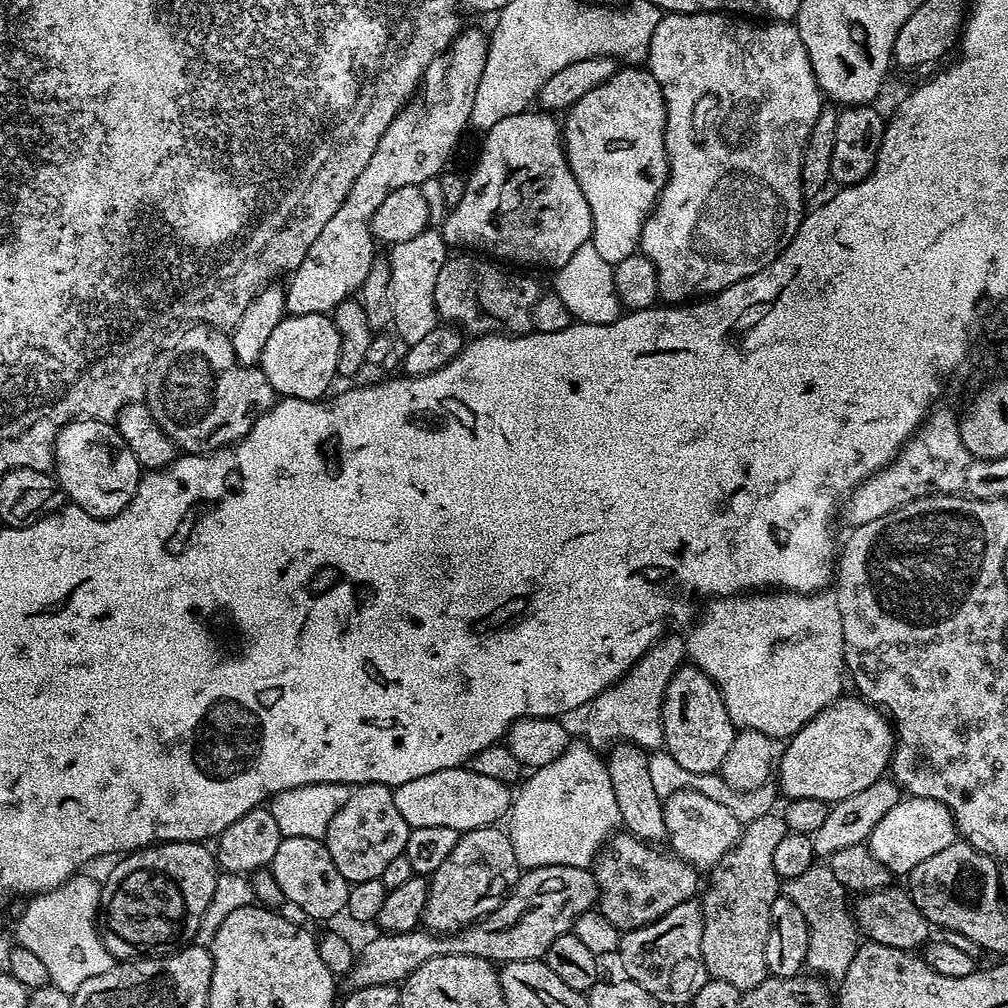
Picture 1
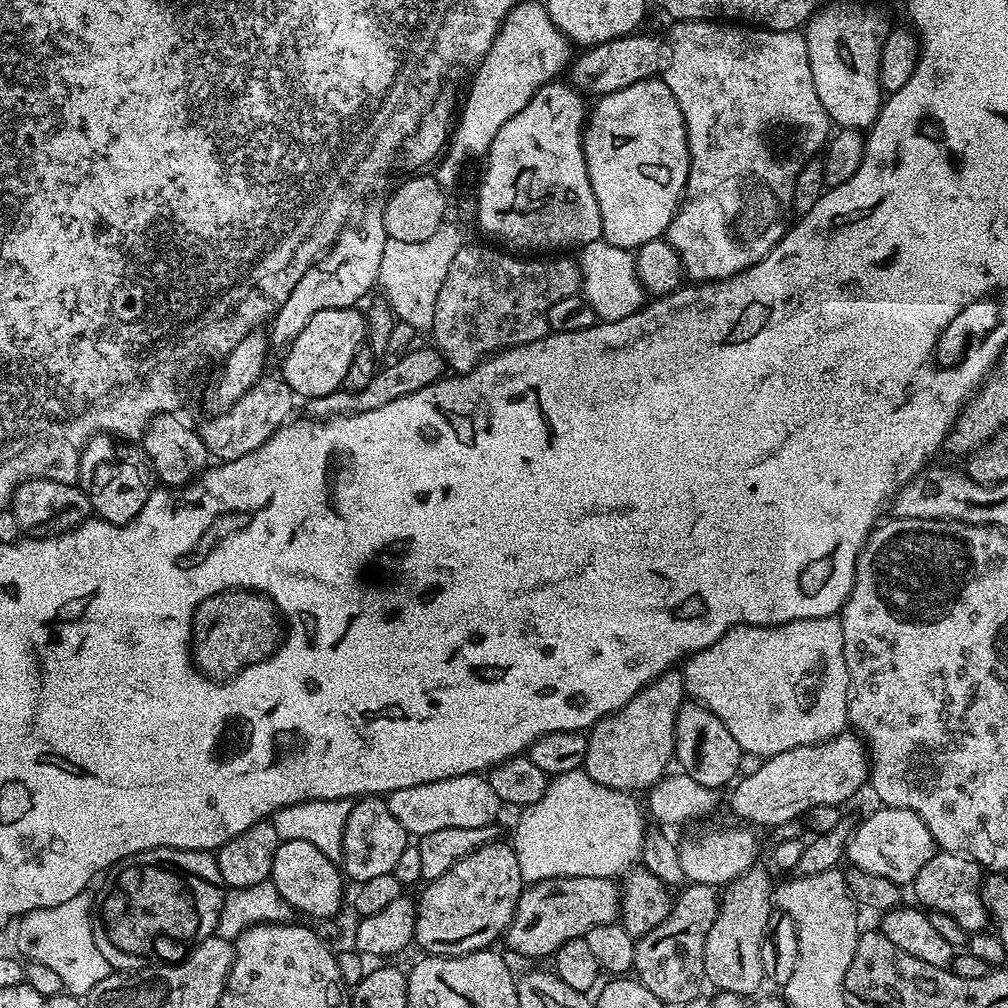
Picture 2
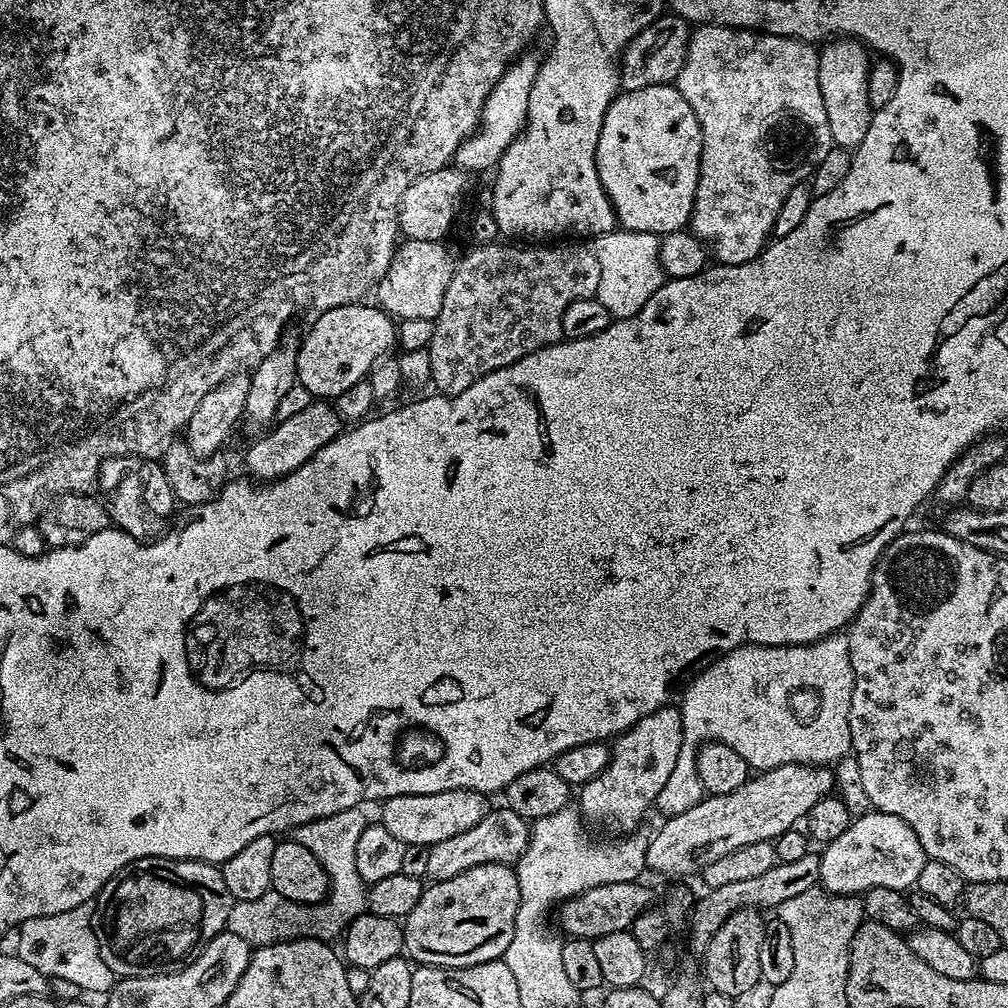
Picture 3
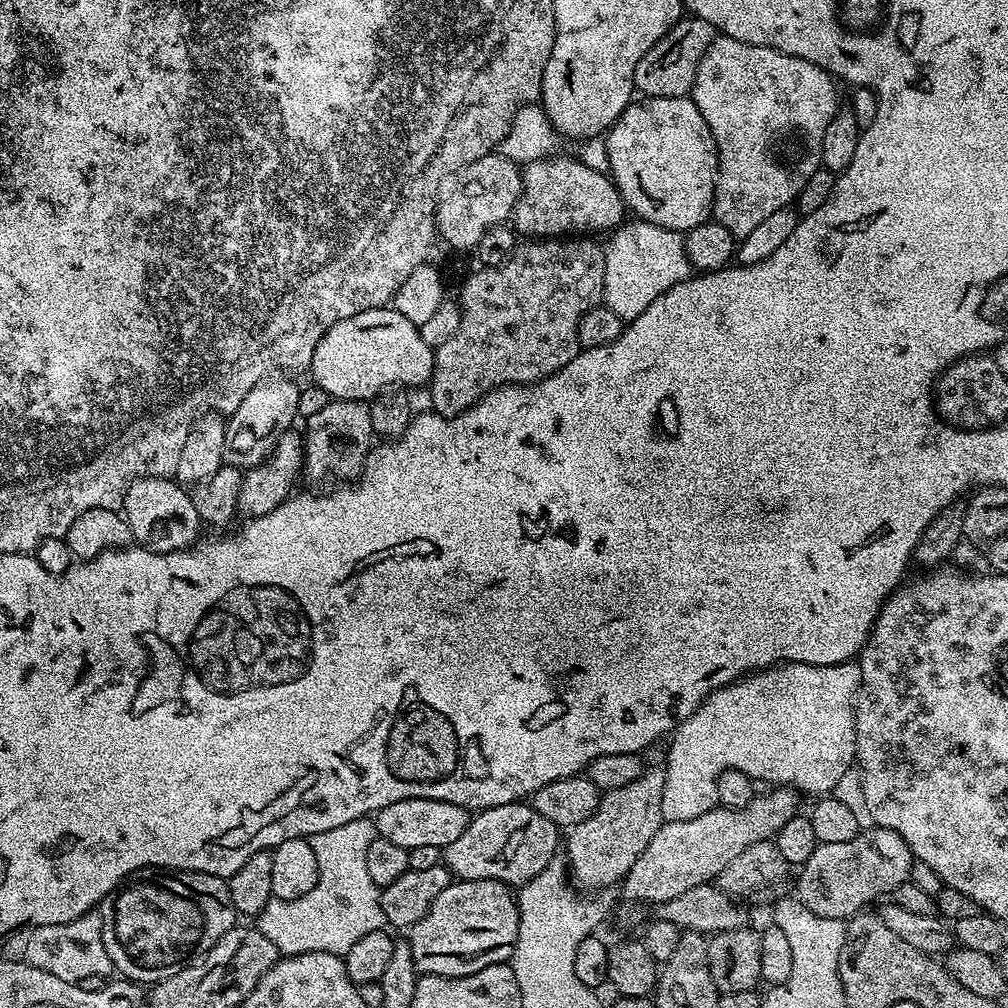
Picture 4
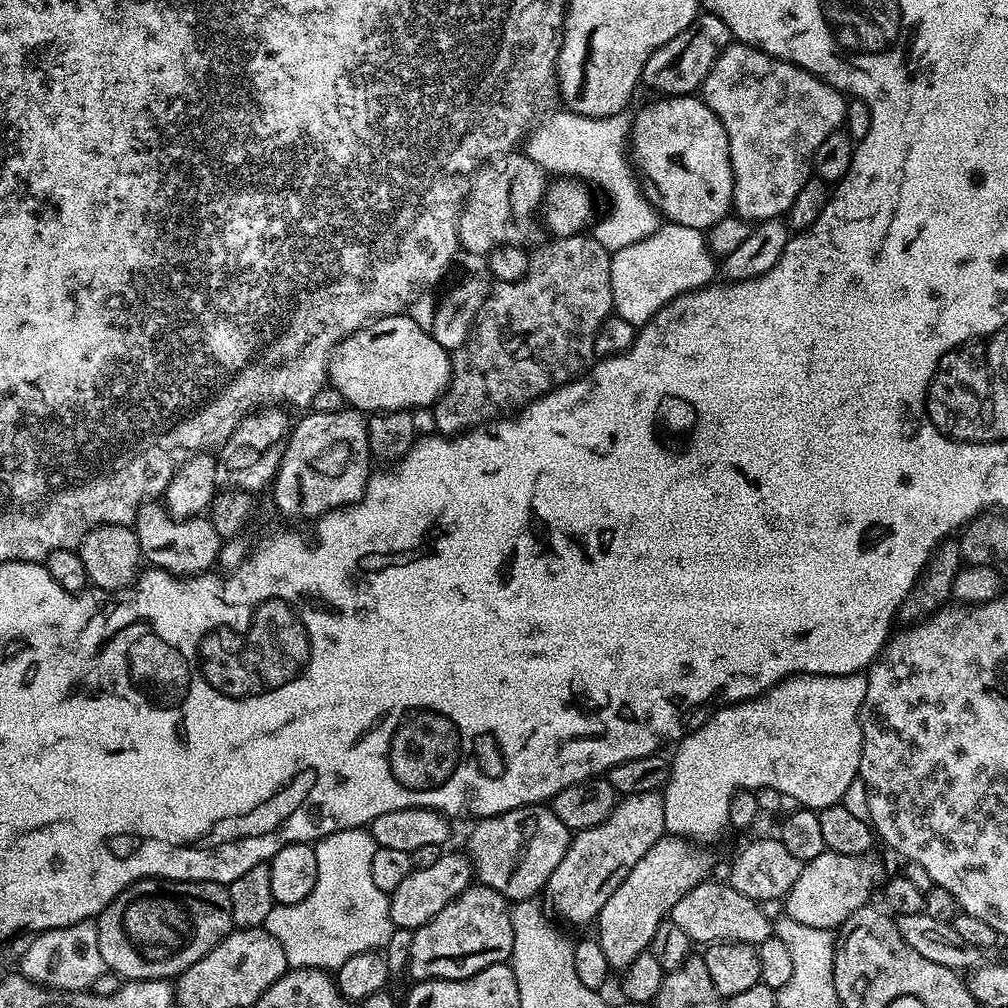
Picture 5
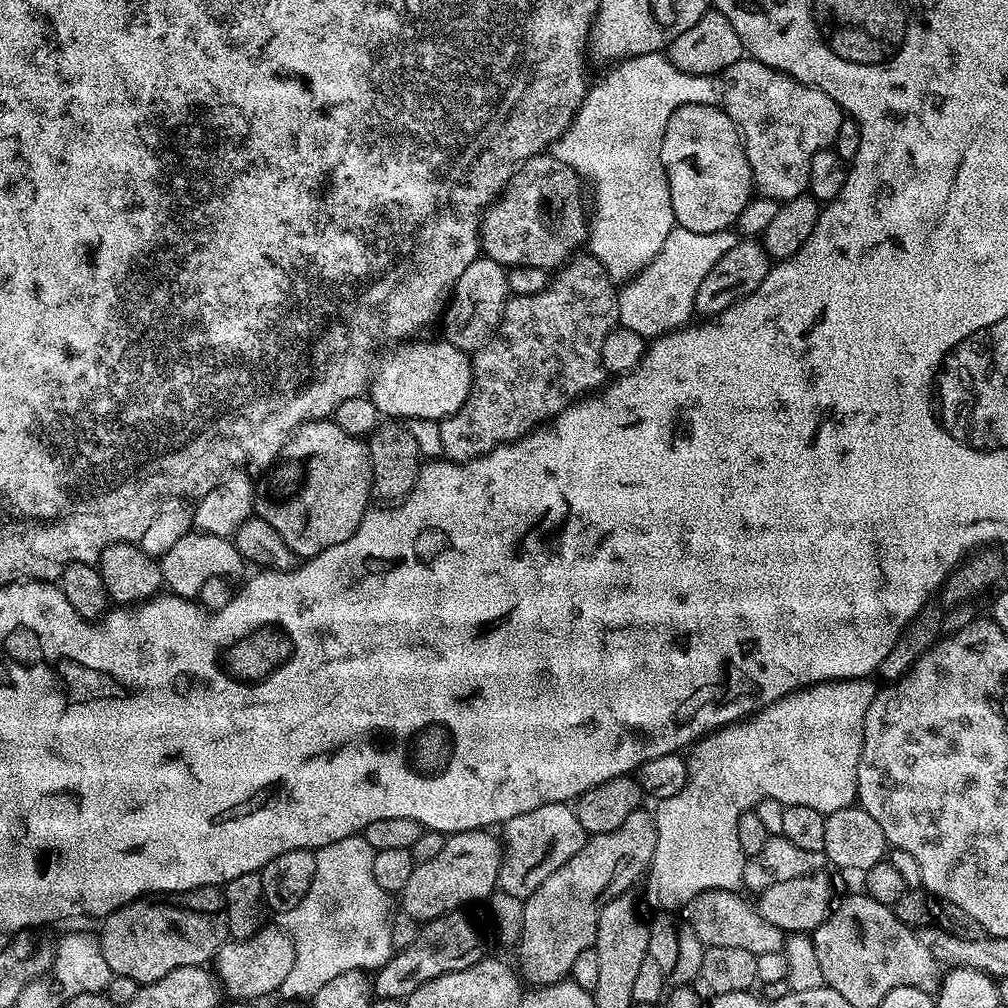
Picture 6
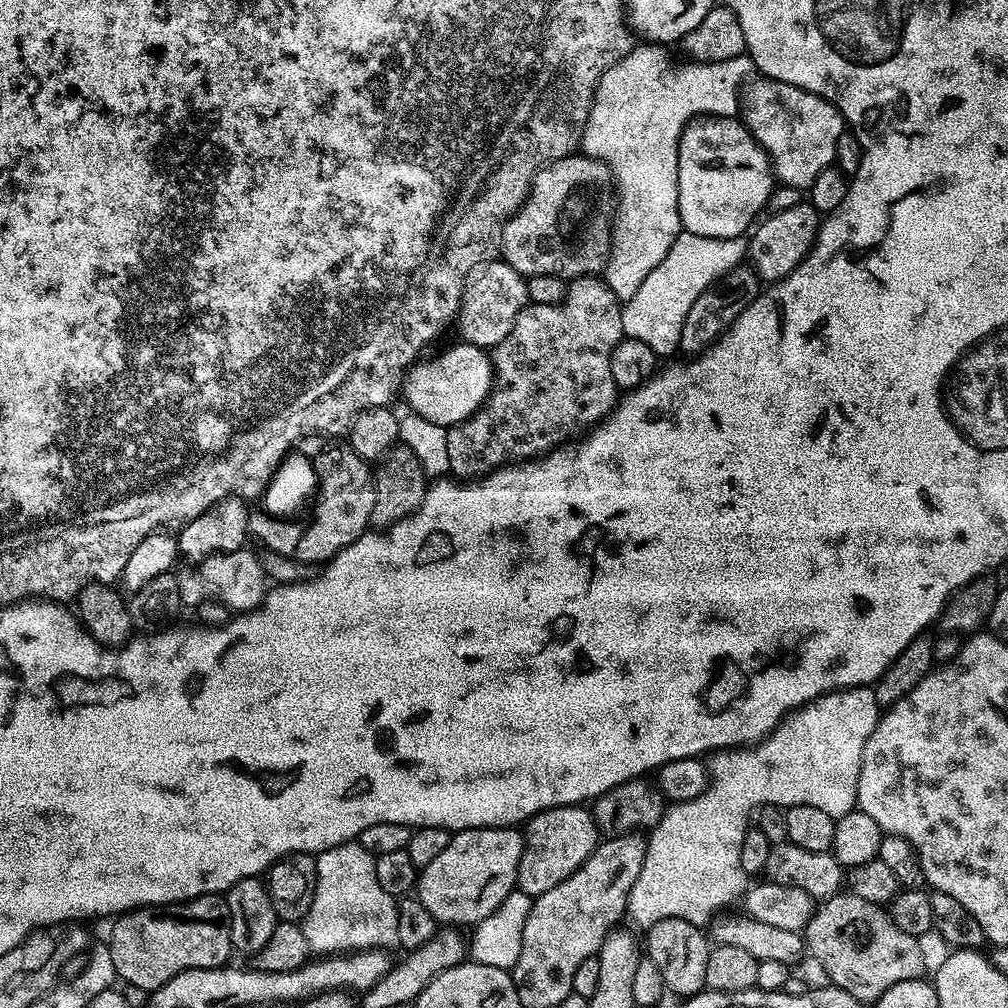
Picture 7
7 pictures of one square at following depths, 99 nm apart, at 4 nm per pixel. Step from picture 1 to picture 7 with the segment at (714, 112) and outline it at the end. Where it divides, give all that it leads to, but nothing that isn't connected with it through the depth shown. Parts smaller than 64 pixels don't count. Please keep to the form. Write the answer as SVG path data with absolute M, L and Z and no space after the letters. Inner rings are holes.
M752 78L743 85L739 115L764 147L775 179L785 188L811 189L814 178L833 167L836 143L846 130L844 117L828 100L793 84L767 78Z

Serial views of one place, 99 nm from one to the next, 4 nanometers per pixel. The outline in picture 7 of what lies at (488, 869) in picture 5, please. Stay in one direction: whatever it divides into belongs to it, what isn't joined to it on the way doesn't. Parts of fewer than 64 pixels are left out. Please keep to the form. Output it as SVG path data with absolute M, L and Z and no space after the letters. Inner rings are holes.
M574 804L540 812L523 825L522 835L524 849L518 862L516 888L533 898L546 894L546 890L558 886L558 882L574 874L574 870L578 870L578 866L590 858L598 843L596 823L591 811Z

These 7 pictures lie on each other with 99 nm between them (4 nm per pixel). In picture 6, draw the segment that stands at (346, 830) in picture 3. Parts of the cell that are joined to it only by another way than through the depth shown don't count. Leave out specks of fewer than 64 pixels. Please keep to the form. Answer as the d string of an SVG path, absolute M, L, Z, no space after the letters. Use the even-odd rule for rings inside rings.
M363 835L342 838L338 842L330 842L330 846L315 849L316 873L310 890L294 910L279 913L278 927L294 942L294 970L286 974L286 982L282 982L279 995L290 1000L298 996L310 998L326 982L330 982L338 974L346 974L346 970L362 970L368 972L381 968L394 954L392 947L392 918L394 900L389 892L382 890L374 878L374 858L376 852Z

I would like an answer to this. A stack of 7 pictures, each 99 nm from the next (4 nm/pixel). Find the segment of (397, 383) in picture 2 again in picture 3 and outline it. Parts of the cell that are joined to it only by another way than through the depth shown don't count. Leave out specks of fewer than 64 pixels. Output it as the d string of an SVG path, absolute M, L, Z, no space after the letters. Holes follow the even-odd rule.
M313 401L313 404L298 414L273 425L276 427L249 448L246 454L248 474L259 481L271 482L292 473L339 433L338 422L340 423L339 415L327 401Z

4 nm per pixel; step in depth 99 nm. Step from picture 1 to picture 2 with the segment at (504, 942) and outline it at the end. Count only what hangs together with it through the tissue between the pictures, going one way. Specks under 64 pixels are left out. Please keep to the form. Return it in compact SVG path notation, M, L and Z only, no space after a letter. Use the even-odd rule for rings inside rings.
M555 876L528 884L518 898L506 941L520 956L551 957L562 945L583 938L594 926L617 923L620 885L606 876Z

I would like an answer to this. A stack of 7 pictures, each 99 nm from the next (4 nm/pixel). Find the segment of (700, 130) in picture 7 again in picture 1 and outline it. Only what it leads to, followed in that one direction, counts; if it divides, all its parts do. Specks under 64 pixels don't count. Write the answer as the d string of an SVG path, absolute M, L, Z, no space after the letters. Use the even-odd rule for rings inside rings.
M624 67L609 76L606 82L594 86L588 94L582 94L576 105L562 116L562 139L568 165L592 211L595 235L612 236L610 256L613 261L637 251L644 222L649 212L655 209L660 191L668 180L668 155L664 145L666 102L662 98L660 83L647 67Z

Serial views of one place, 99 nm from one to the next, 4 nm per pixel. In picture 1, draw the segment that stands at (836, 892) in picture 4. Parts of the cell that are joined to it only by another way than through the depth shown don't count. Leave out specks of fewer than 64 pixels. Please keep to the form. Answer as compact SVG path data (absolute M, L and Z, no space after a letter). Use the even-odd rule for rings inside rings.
M908 796L888 811L886 818L874 826L869 834L866 846L894 874L907 874L926 858L938 854L938 850L946 850L946 846L957 843L958 833L956 819L952 811L942 802L934 802L926 798Z

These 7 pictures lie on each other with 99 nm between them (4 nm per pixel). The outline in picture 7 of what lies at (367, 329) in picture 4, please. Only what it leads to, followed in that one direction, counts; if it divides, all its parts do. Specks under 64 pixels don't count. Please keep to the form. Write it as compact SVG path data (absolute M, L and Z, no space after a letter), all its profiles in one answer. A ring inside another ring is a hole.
M456 342L433 360L421 359L404 374L402 396L411 411L429 422L449 429L480 409L492 388L492 361L485 349L476 345Z

